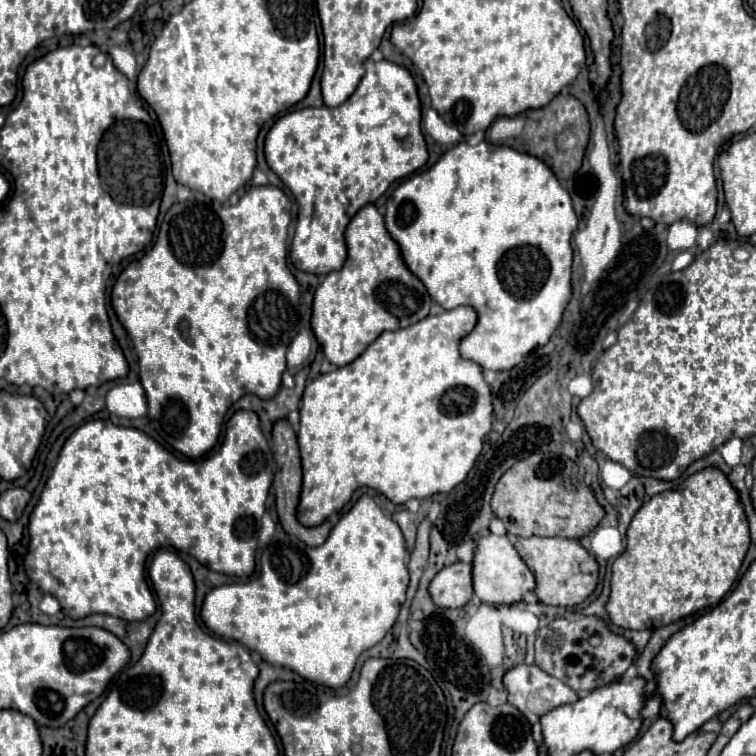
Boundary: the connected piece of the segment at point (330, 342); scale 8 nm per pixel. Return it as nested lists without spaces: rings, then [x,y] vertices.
[[[376,205],[362,207],[346,229],[348,257],[340,271],[332,271],[314,293],[312,329],[322,351],[336,367],[348,365],[384,331],[402,329],[428,317],[430,295],[422,281],[406,267],[400,245],[384,227]]]

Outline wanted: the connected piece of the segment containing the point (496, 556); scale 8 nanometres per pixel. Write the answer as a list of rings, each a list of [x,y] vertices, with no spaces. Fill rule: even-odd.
[[[484,535],[478,539],[478,551],[472,563],[472,577],[474,577],[474,595],[486,605],[514,605],[524,599],[526,593],[536,589],[536,577],[526,567],[526,563],[516,553],[508,535]]]

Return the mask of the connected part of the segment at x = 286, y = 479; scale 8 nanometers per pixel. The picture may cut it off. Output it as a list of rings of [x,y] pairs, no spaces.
[[[278,421],[274,425],[272,431],[272,451],[274,451],[274,459],[276,459],[276,475],[274,475],[274,487],[276,487],[276,507],[278,507],[278,517],[280,517],[280,525],[284,527],[284,531],[288,535],[298,537],[300,541],[306,541],[306,545],[322,545],[322,541],[326,541],[326,537],[330,535],[332,523],[326,521],[320,527],[304,527],[298,523],[296,519],[296,507],[300,501],[300,489],[302,489],[302,467],[300,467],[300,453],[298,453],[298,443],[296,443],[296,433],[292,431],[290,423]]]

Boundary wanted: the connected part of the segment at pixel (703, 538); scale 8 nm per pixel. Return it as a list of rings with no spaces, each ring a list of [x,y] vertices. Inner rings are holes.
[[[706,467],[690,475],[682,489],[666,489],[654,495],[634,515],[626,549],[612,565],[612,593],[608,599],[610,619],[624,629],[652,629],[688,617],[706,607],[716,607],[732,589],[750,545],[750,527],[738,491],[718,467]]]

